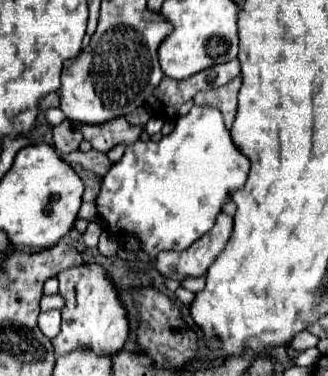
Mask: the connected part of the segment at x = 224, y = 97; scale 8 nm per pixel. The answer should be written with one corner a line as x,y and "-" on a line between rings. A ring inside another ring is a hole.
242,76
230,80
228,84
208,90
208,92
198,92
194,96
196,104
206,104
206,106
214,106
218,110
222,110
226,126
230,128
234,118
236,118
236,110
238,110
238,90
242,86

